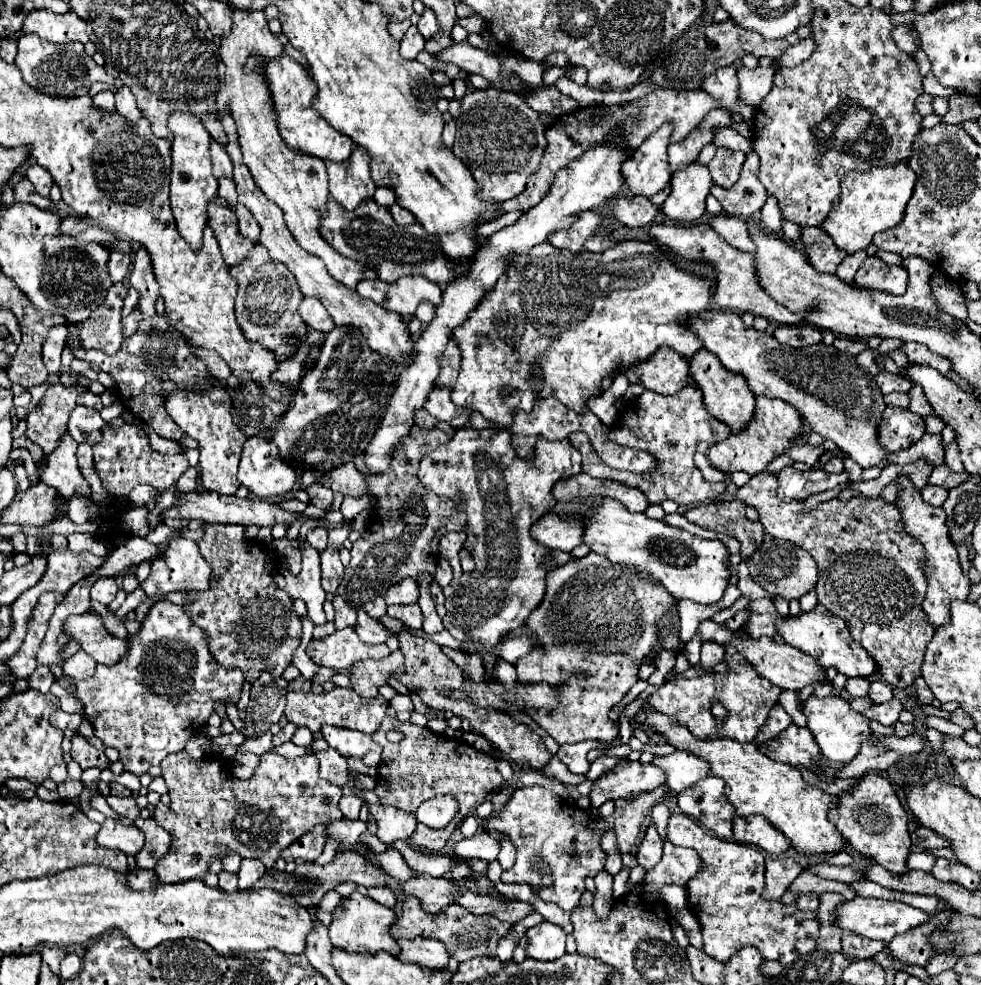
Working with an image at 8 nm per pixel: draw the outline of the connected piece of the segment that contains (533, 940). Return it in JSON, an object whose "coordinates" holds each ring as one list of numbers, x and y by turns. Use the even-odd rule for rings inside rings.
{"coordinates":[[548,921,528,929,526,939,526,957,536,961,552,961,562,957,566,951,566,933]]}

